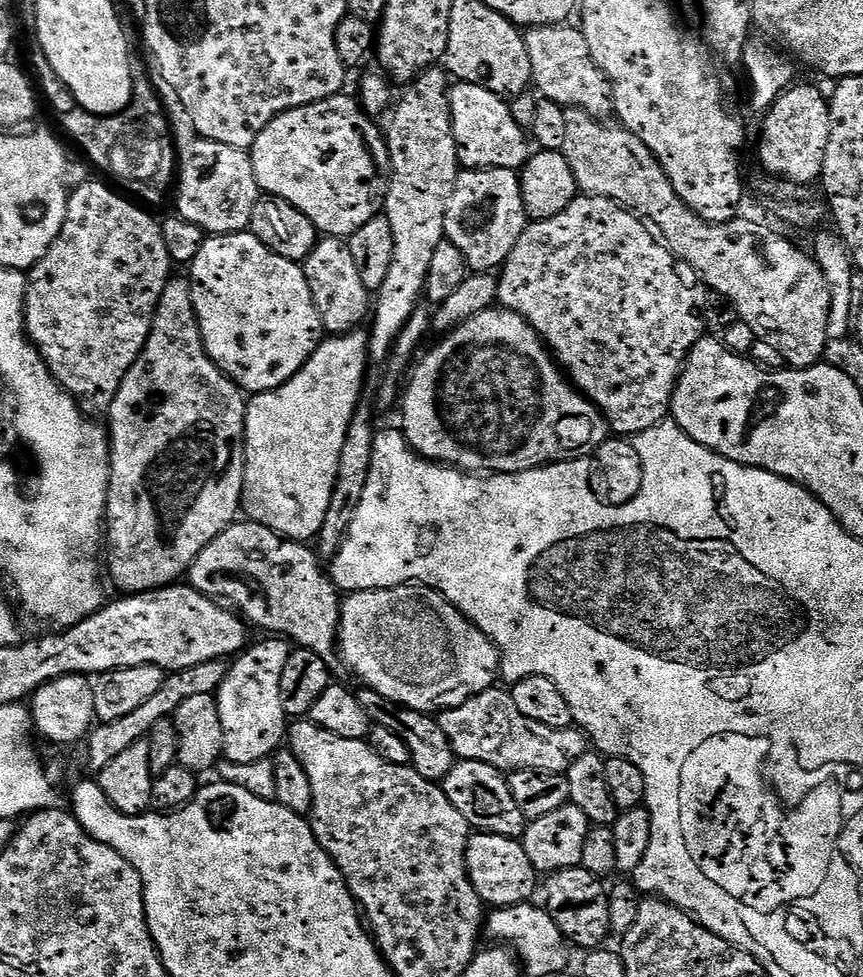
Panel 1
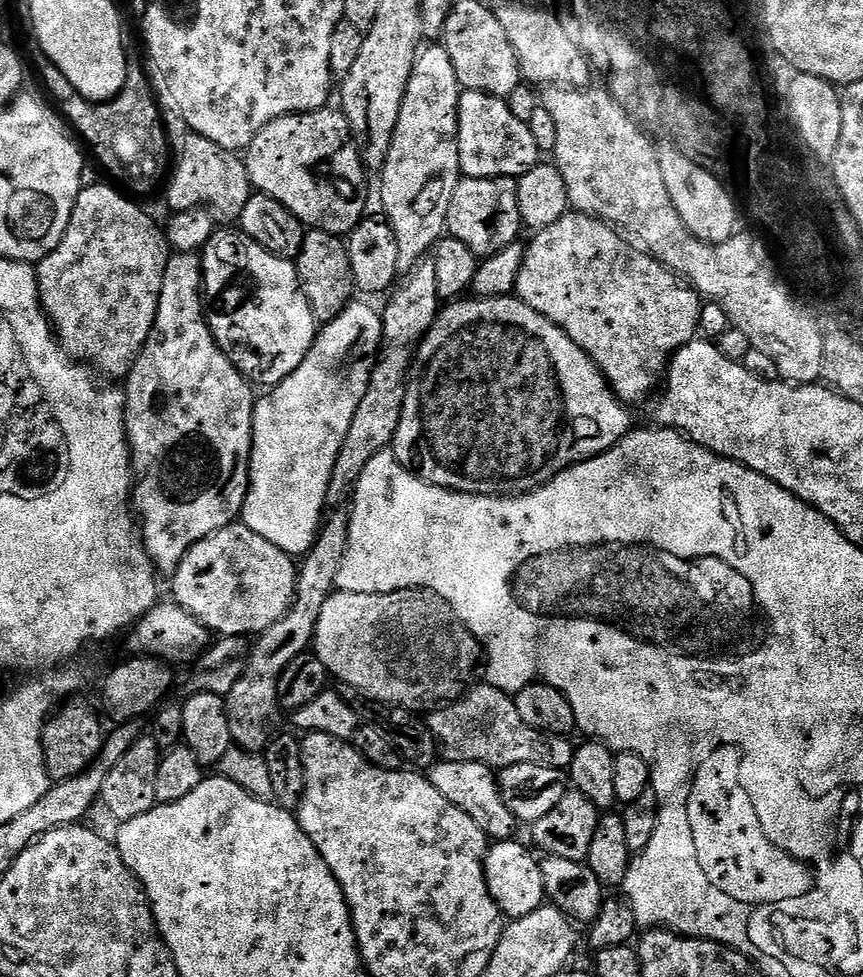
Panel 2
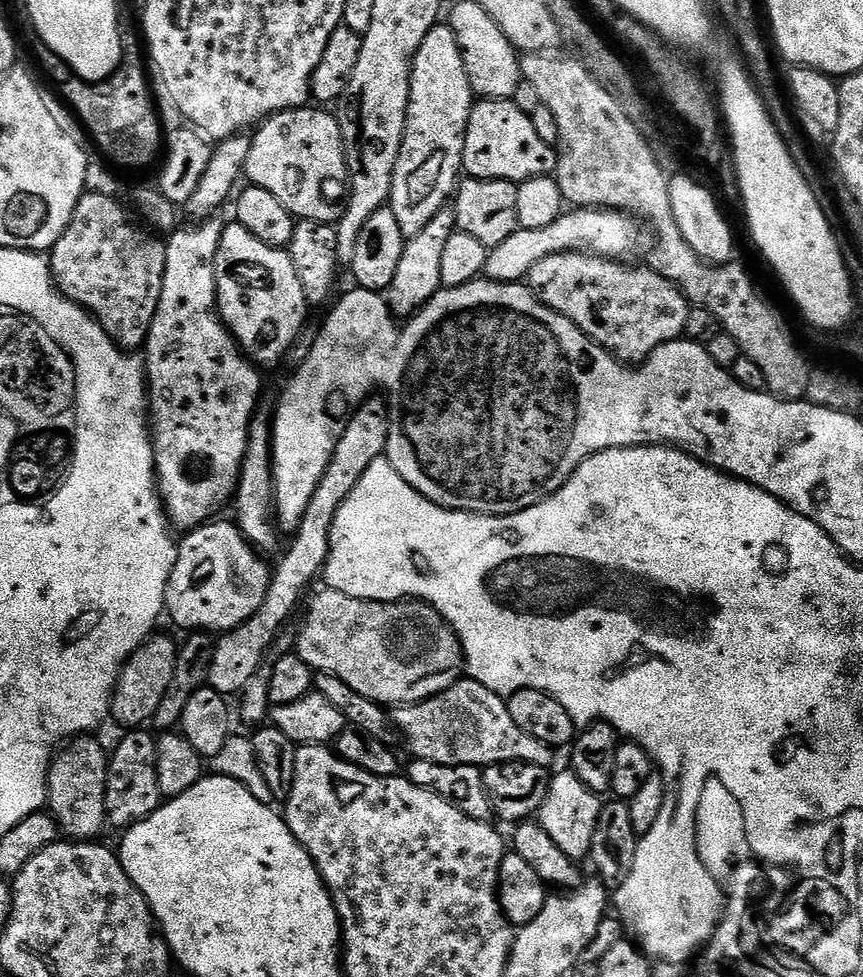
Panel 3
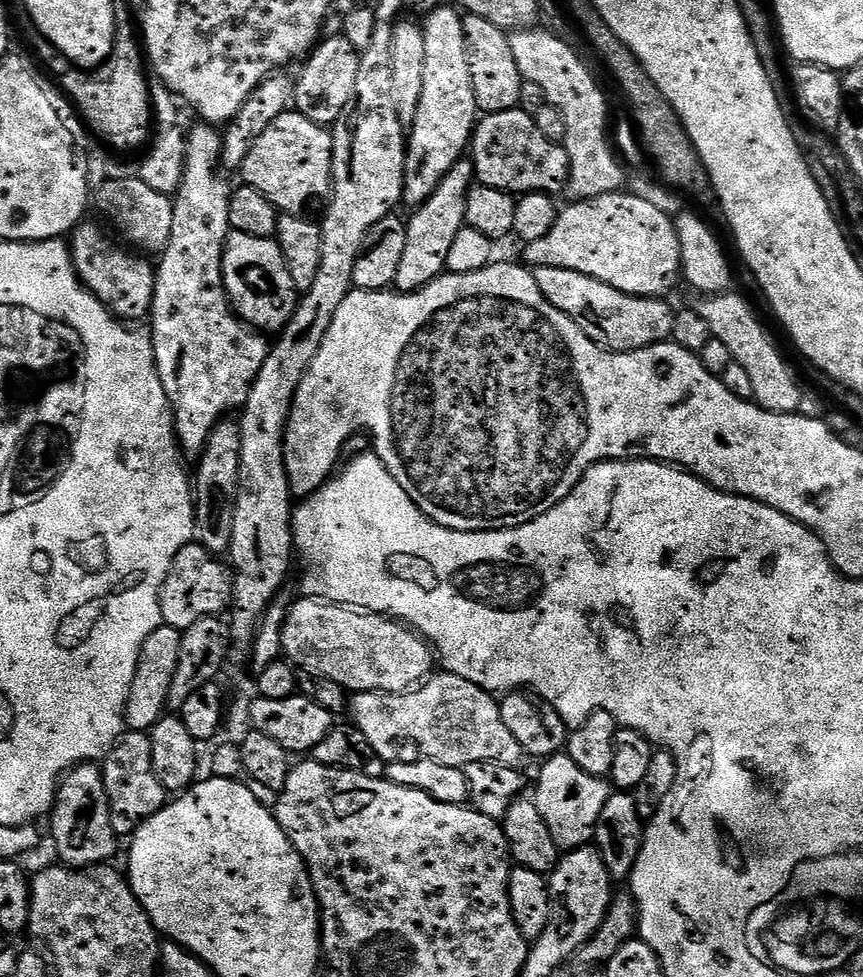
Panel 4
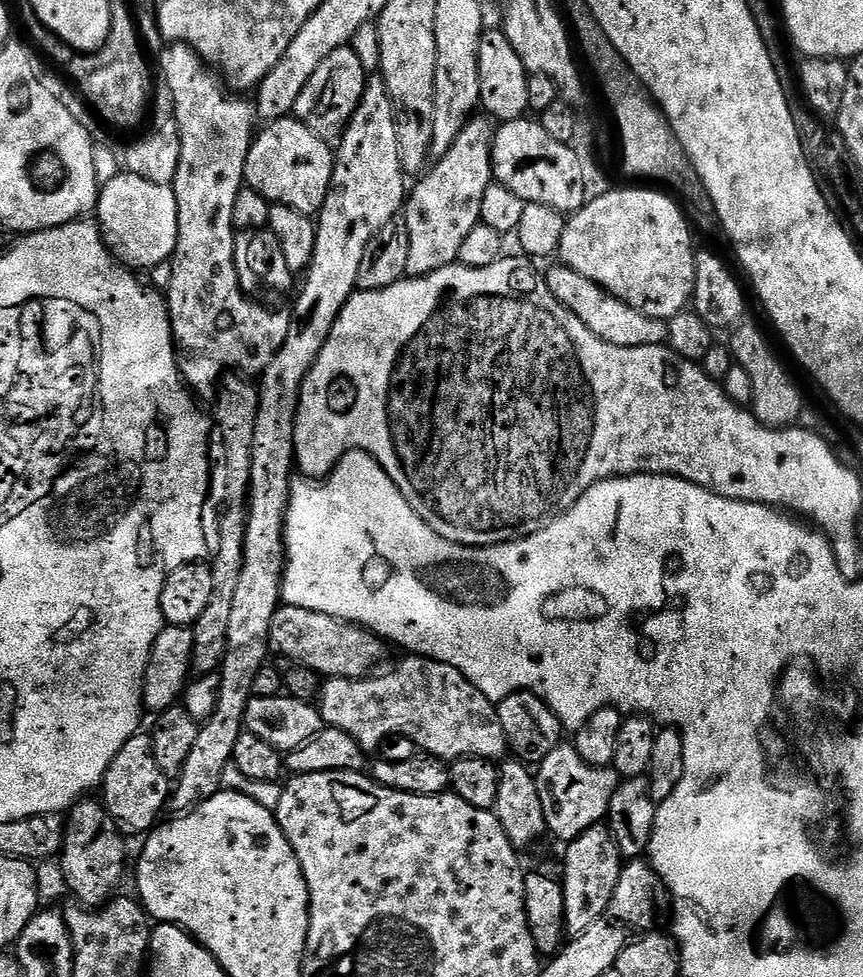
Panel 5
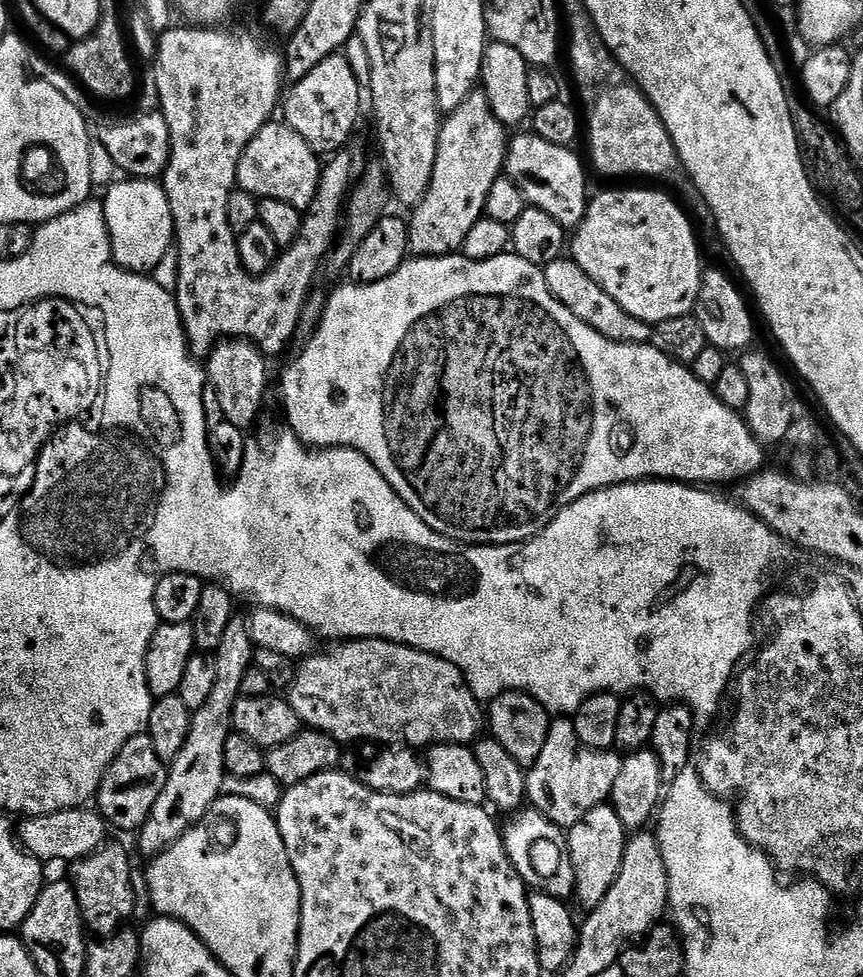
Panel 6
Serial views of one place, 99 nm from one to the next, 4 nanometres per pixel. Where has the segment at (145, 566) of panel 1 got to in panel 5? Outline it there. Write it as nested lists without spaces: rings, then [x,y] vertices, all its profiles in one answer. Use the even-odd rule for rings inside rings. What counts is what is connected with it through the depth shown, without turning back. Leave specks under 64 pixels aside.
[[[169,43],[167,47],[160,56],[158,72],[169,82],[174,94],[175,121],[182,138],[182,158],[178,158],[178,174],[171,184],[177,198],[178,240],[176,252],[170,259],[173,277],[166,289],[168,317],[184,383],[197,397],[211,397],[229,370],[240,374],[264,372],[266,366],[274,362],[274,354],[282,350],[282,342],[286,342],[286,334],[290,334],[292,318],[287,311],[271,312],[267,303],[244,292],[236,269],[238,232],[232,226],[234,198],[238,198],[238,190],[245,187],[244,163],[254,139],[252,127],[258,124],[256,109],[249,101],[248,104],[244,101],[247,99],[243,95],[229,91],[221,77],[189,44]]]

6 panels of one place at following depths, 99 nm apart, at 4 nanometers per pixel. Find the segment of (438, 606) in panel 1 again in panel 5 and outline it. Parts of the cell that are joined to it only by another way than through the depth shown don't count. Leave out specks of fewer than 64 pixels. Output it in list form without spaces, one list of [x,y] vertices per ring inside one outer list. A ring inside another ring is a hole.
[[[281,607],[272,619],[272,644],[280,647],[280,652],[289,661],[308,667],[324,678],[335,678],[338,680],[362,680],[373,671],[375,664],[384,660],[385,641],[367,628],[359,624],[348,624],[333,616],[327,616],[314,610],[302,610],[301,608]]]

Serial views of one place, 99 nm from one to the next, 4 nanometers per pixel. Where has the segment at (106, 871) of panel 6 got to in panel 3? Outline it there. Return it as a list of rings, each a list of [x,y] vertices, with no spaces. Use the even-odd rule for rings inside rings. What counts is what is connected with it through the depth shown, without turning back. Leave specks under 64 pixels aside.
[[[92,734],[77,736],[53,755],[48,766],[48,803],[51,816],[61,833],[73,842],[92,842],[108,824],[106,790],[108,789],[109,749],[103,748]]]

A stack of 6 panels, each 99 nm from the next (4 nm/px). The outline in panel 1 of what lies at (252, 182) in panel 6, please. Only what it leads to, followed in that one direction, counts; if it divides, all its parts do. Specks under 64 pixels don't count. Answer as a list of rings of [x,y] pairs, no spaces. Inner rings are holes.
[[[348,94],[331,96],[275,116],[260,131],[250,149],[254,178],[258,178],[261,193],[282,198],[302,210],[314,222],[317,233],[341,238],[352,236],[370,218],[383,213],[384,199],[388,196],[388,142],[381,125],[379,128],[376,124],[379,123],[361,108],[359,99],[351,100]]]

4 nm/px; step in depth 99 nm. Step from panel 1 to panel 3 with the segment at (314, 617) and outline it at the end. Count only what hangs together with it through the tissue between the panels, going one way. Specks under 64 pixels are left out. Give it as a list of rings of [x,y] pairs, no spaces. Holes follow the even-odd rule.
[[[219,520],[191,529],[185,535],[188,537],[179,541],[176,550],[174,570],[170,574],[170,582],[164,595],[164,607],[167,619],[172,619],[180,628],[188,628],[184,630],[203,630],[209,634],[232,632],[263,606],[268,588],[272,584],[270,564],[268,568],[264,561],[267,559],[249,544],[235,523],[227,524],[226,521]]]

